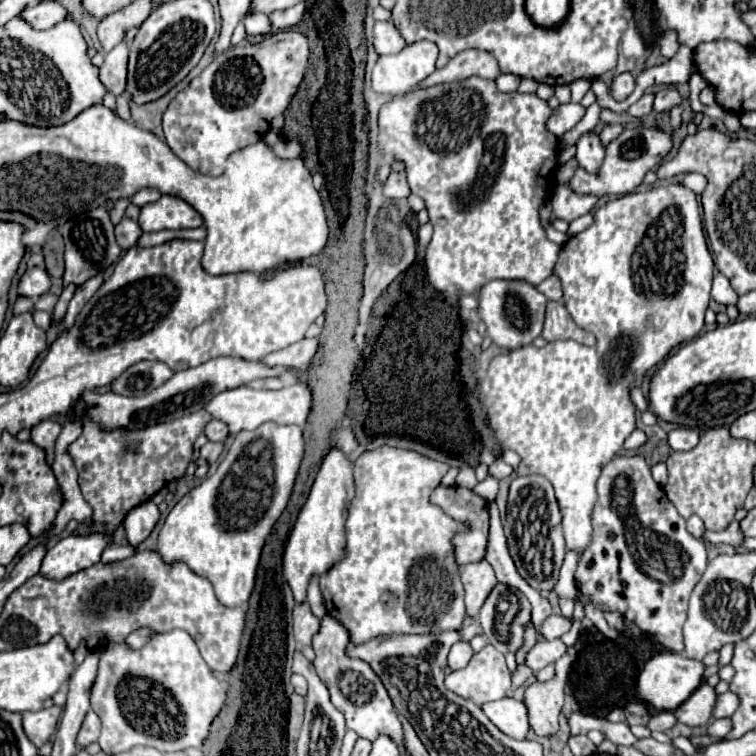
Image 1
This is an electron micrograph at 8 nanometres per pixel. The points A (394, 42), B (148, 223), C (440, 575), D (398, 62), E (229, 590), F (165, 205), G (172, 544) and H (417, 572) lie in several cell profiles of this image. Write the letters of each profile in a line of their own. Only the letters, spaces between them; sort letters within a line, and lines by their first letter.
A
B F
C H
D
E G

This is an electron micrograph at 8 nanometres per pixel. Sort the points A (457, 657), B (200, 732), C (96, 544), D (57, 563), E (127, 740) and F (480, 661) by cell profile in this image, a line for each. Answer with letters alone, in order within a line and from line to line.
A
B E
C D
F

